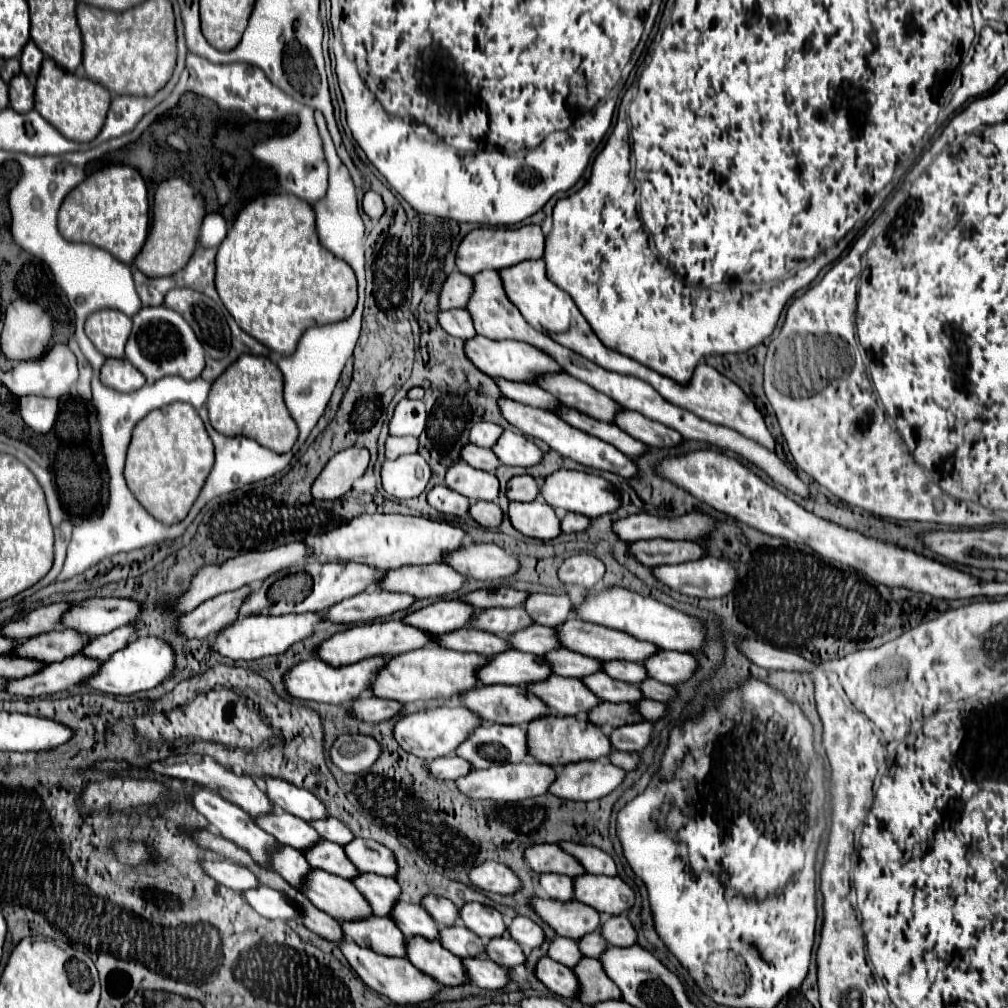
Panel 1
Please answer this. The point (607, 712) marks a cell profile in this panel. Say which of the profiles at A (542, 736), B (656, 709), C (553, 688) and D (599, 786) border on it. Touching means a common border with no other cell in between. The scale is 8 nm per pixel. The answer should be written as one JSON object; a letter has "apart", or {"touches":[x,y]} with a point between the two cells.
{"A":{"touches":[596,724]},"B":{"touches":[637,712]},"C":{"touches":[593,707]},"D":"apart"}

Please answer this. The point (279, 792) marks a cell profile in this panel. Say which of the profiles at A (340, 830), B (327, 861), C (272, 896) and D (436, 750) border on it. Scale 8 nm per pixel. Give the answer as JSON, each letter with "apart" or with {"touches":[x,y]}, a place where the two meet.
{"A":{"touches":[317,818]},"B":"apart","C":"apart","D":"apart"}

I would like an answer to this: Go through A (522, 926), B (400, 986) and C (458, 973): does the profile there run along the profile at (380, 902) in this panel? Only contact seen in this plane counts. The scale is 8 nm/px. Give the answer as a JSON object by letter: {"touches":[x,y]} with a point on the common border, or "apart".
{"A":"apart","B":"apart","C":"apart"}

